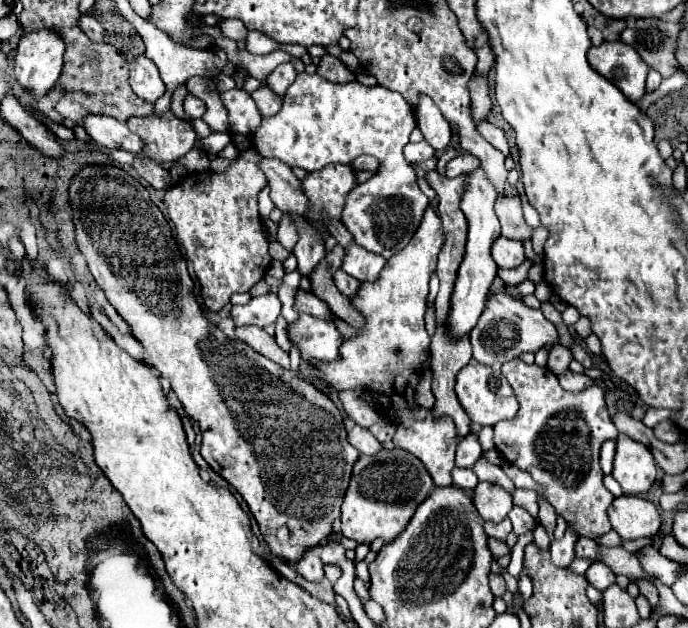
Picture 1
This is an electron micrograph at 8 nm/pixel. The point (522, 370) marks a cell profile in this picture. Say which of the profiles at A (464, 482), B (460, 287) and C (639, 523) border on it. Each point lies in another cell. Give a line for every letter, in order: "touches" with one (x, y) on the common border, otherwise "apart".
A: apart
B: apart
C: touches (607, 514)

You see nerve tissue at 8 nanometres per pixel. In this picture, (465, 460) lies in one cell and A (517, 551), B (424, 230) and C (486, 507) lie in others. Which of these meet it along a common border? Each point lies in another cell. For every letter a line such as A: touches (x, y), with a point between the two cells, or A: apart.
A: apart
B: touches (454, 452)
C: apart

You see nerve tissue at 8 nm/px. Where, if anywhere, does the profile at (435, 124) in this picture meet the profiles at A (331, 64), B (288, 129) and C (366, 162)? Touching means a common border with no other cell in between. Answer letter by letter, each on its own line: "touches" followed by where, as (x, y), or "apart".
A: apart
B: touches (414, 116)
C: apart

